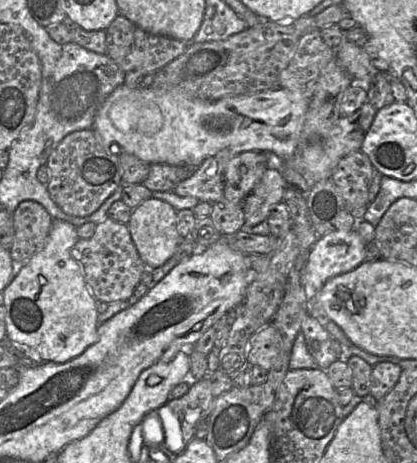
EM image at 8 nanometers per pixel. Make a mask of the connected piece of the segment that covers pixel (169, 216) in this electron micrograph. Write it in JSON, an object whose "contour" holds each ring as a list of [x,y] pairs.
{"contour":[[[148,198],[132,210],[128,228],[140,258],[149,269],[155,269],[170,259],[182,239],[177,231],[177,211],[157,198]]]}

